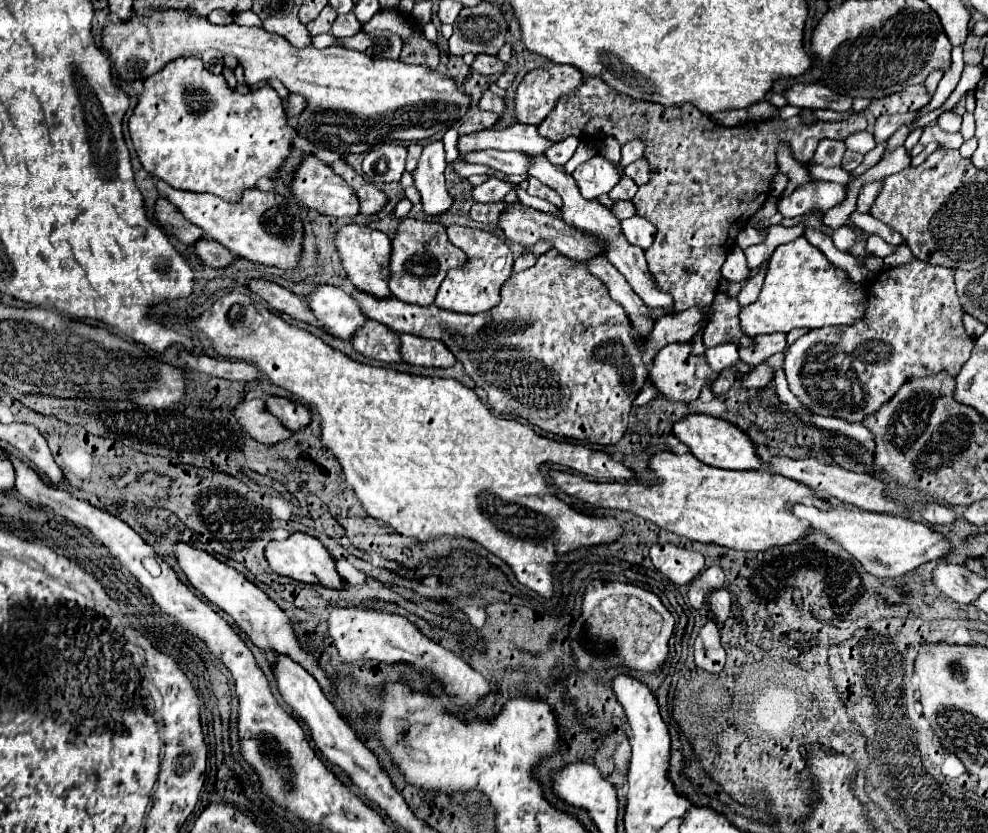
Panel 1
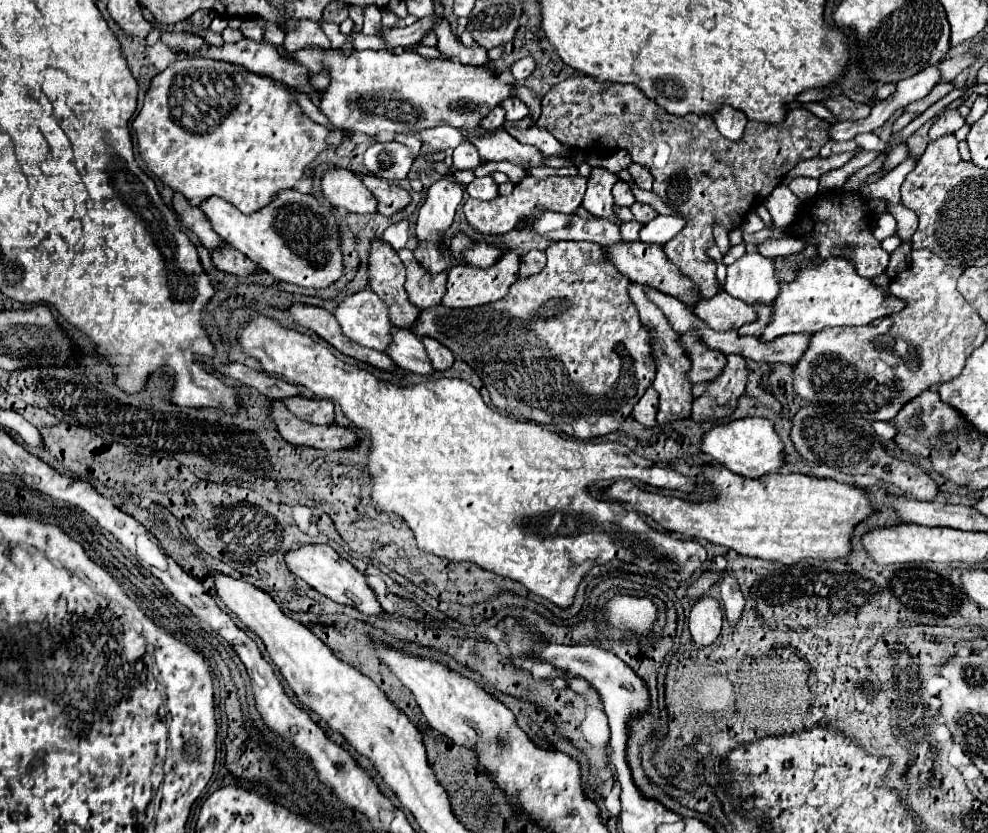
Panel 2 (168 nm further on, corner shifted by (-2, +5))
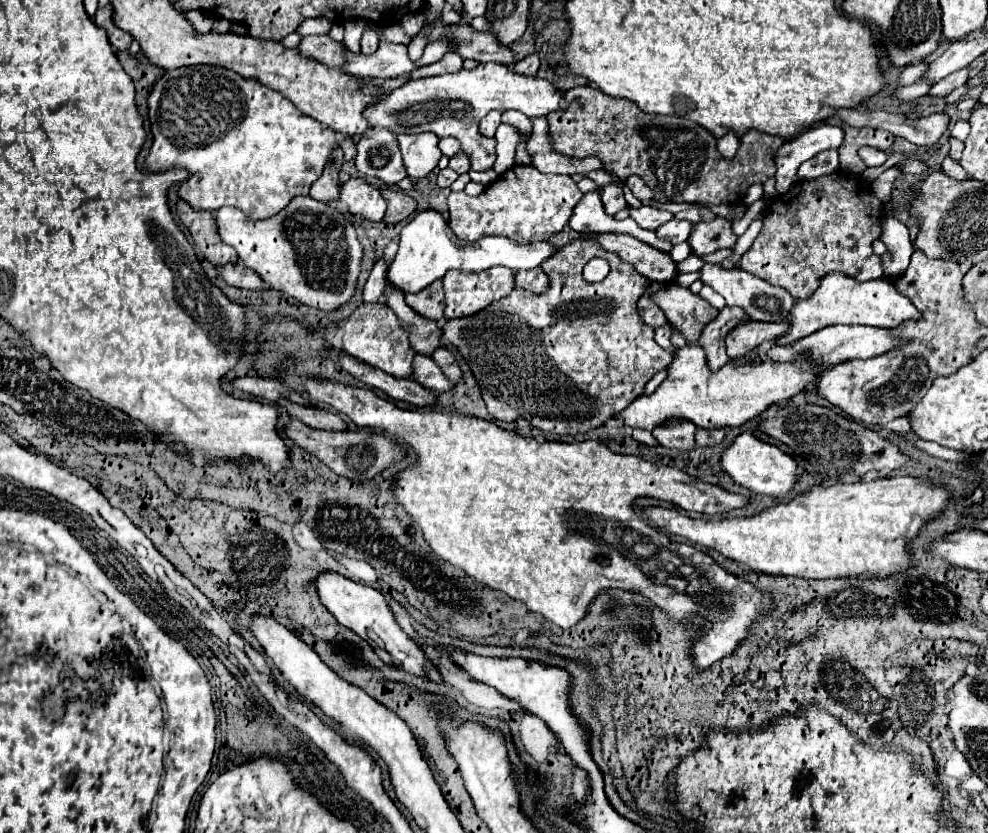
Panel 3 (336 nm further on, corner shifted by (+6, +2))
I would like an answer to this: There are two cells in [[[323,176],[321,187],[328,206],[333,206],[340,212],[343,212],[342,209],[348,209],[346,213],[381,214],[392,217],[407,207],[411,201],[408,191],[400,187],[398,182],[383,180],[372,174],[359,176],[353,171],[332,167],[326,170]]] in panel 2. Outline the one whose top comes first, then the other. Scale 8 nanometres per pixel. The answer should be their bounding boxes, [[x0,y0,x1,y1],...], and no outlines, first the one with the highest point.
[[321,167,378,214],[361,174,410,217]]

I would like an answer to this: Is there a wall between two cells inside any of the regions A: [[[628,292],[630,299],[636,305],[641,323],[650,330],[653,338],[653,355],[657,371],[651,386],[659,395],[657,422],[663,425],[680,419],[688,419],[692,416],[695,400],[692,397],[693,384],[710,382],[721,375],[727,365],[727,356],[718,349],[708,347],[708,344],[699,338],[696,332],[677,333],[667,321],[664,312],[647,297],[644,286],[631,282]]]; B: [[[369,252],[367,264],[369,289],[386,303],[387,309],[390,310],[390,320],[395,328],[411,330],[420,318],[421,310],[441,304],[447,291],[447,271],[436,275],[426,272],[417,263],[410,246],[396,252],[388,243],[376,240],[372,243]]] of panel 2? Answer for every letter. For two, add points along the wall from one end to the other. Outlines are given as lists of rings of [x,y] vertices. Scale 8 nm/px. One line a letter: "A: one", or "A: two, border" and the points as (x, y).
A: two, border (681, 334), (681, 342), (690, 360), (690, 369), (687, 376), (692, 384)
B: two, border (397, 252), (397, 256), (404, 268), (404, 288), (407, 297), (420, 310)

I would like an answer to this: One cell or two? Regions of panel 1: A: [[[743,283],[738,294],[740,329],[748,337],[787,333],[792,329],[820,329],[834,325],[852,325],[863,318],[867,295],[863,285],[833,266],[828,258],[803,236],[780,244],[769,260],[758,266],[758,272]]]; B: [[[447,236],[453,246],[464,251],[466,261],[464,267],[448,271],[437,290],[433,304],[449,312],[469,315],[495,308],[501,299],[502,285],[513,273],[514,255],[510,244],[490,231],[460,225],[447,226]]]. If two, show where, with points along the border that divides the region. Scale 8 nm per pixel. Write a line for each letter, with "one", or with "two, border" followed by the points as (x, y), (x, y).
A: two, border (769, 259), (757, 297), (741, 307)
B: one

